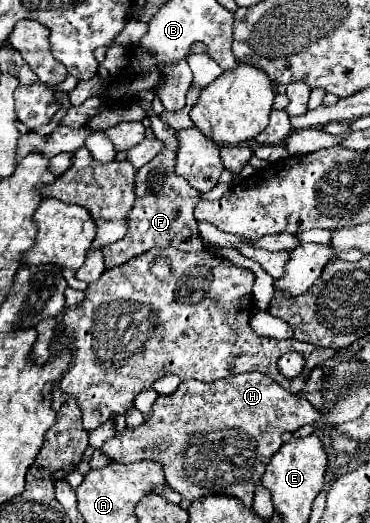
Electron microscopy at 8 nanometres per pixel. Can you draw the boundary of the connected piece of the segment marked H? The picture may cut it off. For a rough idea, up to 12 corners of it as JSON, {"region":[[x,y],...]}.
{"region":[[260,373],[184,381],[102,451],[194,501],[256,483],[320,419]]}

